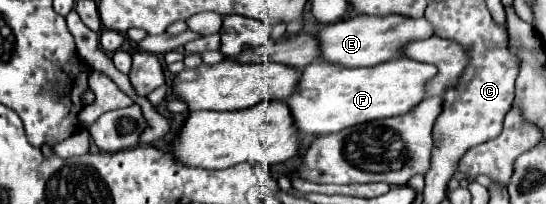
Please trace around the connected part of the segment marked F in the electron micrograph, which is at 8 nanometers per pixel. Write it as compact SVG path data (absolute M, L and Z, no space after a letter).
M409 57L385 61L375 67L341 67L319 61L303 69L297 91L285 101L301 133L327 135L359 123L409 113L419 101L423 101L425 85L435 73L435 65Z

